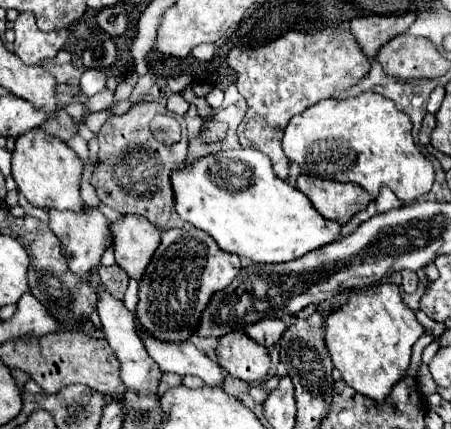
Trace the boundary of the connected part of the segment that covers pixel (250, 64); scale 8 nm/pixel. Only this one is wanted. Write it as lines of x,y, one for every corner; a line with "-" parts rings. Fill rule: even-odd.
348,24
308,34
290,30
262,46
232,48
228,64
238,72
236,88
248,102
248,112
240,128
242,140
250,148
264,152
272,160
276,176
282,180
288,178
290,164
282,150
282,134
290,118
324,98
336,98
342,90
358,84
370,70
370,60
350,34

